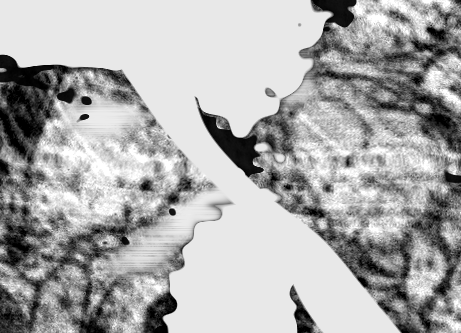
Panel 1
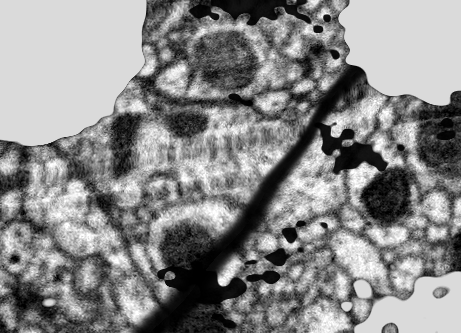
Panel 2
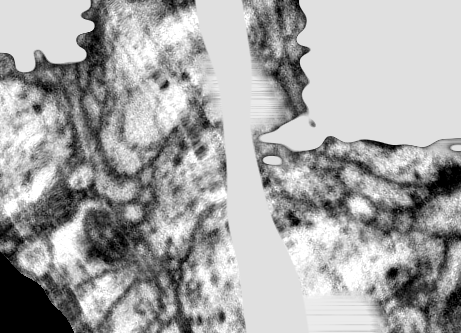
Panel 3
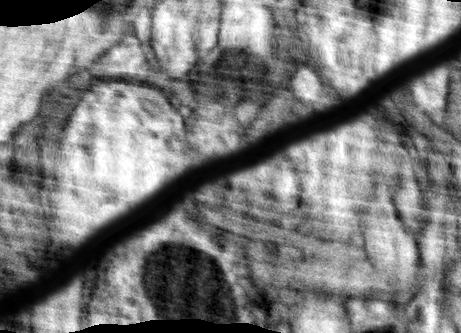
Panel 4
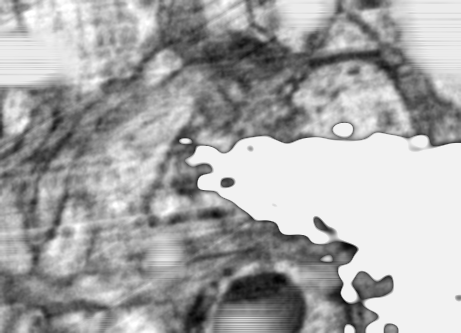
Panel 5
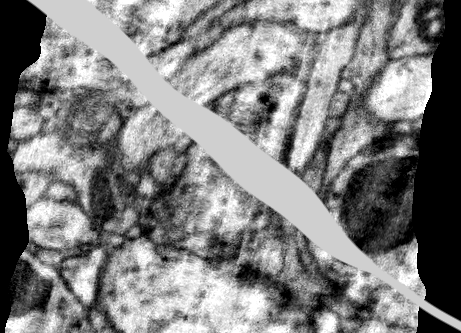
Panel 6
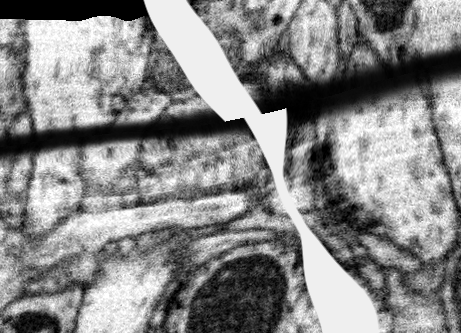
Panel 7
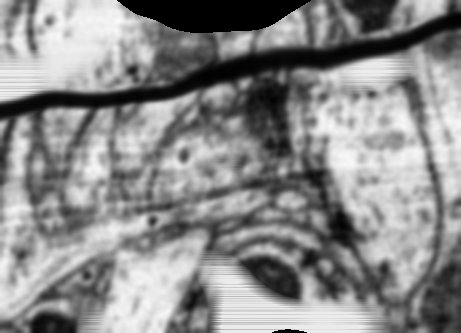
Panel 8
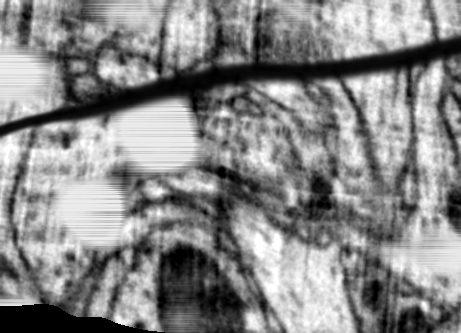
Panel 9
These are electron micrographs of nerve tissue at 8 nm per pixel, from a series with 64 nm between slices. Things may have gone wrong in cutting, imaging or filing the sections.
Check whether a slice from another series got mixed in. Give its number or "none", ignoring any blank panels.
2

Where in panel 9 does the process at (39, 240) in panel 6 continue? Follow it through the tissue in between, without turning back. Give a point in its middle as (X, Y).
(192, 28)

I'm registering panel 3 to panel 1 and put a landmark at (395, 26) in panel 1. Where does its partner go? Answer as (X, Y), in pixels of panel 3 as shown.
(23, 119)

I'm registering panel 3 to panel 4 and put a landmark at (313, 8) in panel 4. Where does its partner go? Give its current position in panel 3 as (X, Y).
(15, 207)

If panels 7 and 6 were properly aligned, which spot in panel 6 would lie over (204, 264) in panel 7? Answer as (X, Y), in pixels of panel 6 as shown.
(356, 156)

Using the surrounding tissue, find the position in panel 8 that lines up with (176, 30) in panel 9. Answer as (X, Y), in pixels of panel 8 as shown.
(293, 40)

